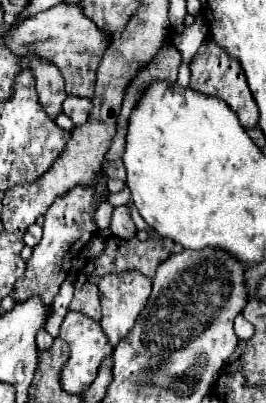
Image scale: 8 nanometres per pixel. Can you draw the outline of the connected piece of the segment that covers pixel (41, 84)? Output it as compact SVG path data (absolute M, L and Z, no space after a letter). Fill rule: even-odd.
M36 57L36 61L30 63L30 69L38 77L38 95L44 99L44 103L40 103L40 105L44 107L46 115L54 121L60 115L62 103L66 99L64 79L60 77L60 71L56 71L46 61L40 61L38 57Z

